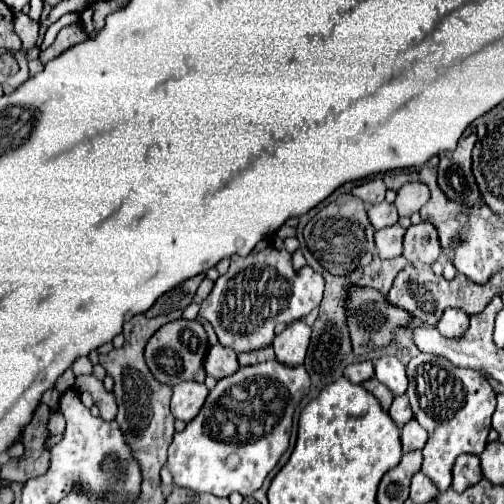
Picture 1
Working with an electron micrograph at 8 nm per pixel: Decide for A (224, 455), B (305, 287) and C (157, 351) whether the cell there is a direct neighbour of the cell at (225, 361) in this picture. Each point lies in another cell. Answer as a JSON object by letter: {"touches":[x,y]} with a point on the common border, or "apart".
{"A":{"touches":[229,375]},"B":{"touches":[228,347]},"C":{"touches":[203,361]}}

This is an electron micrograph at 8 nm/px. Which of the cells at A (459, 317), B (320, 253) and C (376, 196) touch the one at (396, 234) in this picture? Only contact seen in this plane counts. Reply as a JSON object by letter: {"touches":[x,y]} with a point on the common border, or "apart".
{"A":"apart","B":{"touches":[374,242]},"C":"apart"}

